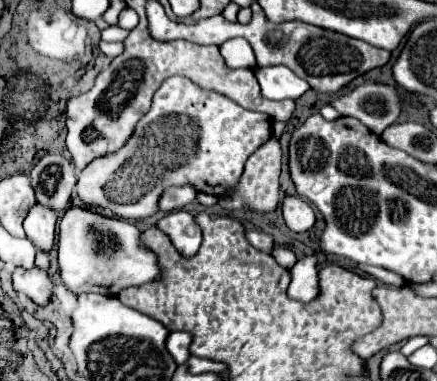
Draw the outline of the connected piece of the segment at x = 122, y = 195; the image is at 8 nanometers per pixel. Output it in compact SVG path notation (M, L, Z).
M169 77L155 93L151 111L141 117L133 137L113 155L99 157L95 163L87 165L77 179L77 195L87 209L101 207L107 217L119 219L143 219L157 211L157 199L169 185L185 185L191 183L201 193L225 195L229 193L245 167L245 161L251 153L255 153L263 143L271 139L271 119L265 113L243 109L231 99L215 93L199 89L185 77Z

